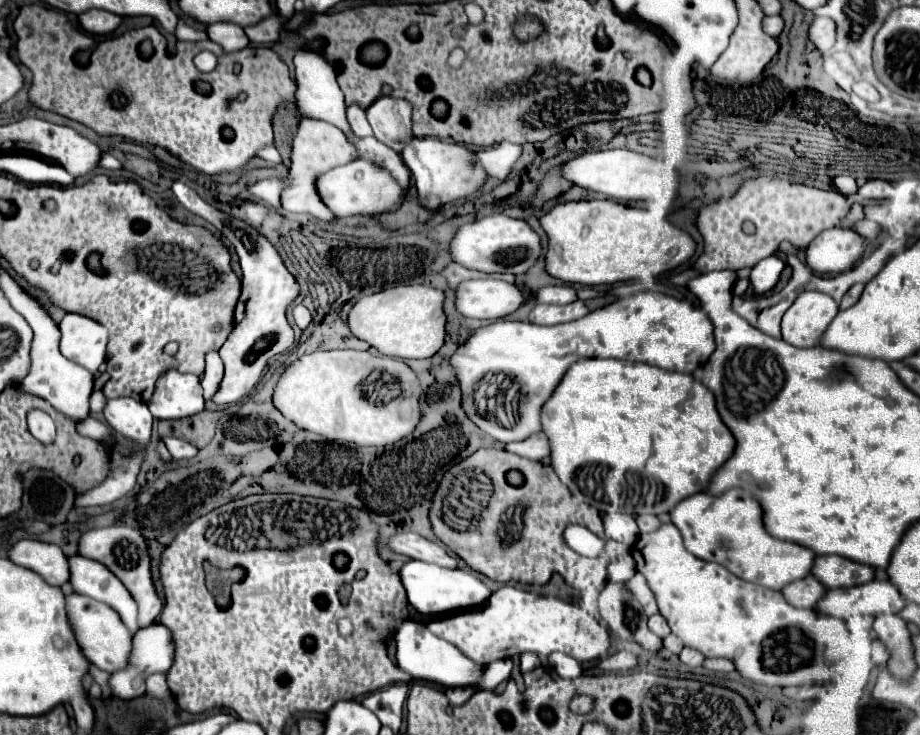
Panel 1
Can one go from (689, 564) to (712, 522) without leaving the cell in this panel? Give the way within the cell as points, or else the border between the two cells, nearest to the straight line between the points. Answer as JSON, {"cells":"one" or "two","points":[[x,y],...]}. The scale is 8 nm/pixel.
{"cells":"two","points":[[672,523],[682,533],[684,546],[694,556],[705,561],[724,565],[738,578],[767,588]]}

